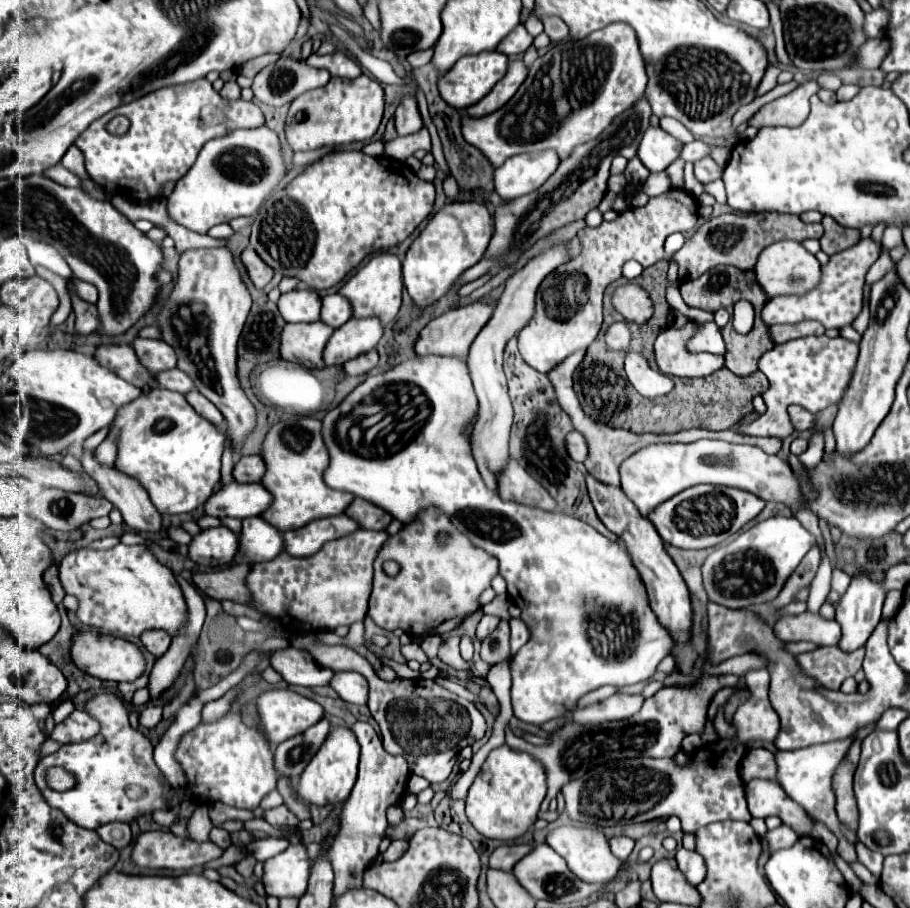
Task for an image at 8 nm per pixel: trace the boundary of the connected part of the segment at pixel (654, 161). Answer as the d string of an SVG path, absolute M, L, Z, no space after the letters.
M650 127L638 147L638 159L642 161L642 165L650 171L650 173L660 173L664 171L674 159L678 159L682 145L668 135L666 131L662 131L660 127L654 129Z

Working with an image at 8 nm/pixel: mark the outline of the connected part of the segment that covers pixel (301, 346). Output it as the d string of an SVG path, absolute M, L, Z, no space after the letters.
M322 321L316 323L300 323L300 325L286 325L280 345L280 355L286 361L302 363L310 369L318 367L324 369L324 347L332 337L334 329Z

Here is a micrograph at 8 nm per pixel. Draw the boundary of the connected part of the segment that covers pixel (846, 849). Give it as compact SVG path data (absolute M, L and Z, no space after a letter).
M848 739L848 743L822 743L820 747L806 747L806 749L796 749L796 751L778 751L776 753L776 781L780 783L780 787L786 791L786 795L790 799L794 799L812 819L818 819L822 823L826 823L828 829L832 829L832 833L840 839L838 845L838 855L852 863L856 861L856 851L854 847L840 835L838 829L838 815L836 815L836 795L834 795L834 773L838 769L838 765L842 763L850 743L854 739Z

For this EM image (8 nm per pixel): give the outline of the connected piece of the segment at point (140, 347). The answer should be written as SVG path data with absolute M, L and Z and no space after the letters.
M138 337L132 343L136 355L140 355L140 363L148 367L148 371L160 373L166 369L174 369L178 363L176 351L162 339L142 339Z

